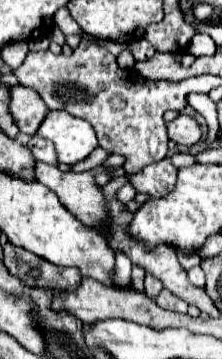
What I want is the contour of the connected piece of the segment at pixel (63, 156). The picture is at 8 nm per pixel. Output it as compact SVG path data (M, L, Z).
M50 112L38 136L50 140L56 146L58 160L68 166L86 160L98 148L92 126L80 118L72 118L68 112Z

